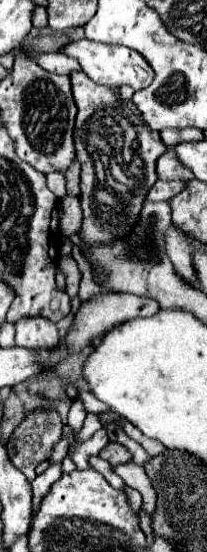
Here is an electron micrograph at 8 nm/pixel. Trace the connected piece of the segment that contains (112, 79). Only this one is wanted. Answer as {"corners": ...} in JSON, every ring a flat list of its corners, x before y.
{"corners":[[82,39,82,41,68,43,60,51,78,59,82,71,92,81,96,81,98,85,106,85,106,87,112,87,112,89,118,89,122,85,130,85,138,91,138,89,144,89,146,85,150,85,150,81,154,79,154,71,150,69,150,63,138,51,122,47,122,45,106,45,106,43,96,43,96,41,90,41,90,39]]}

